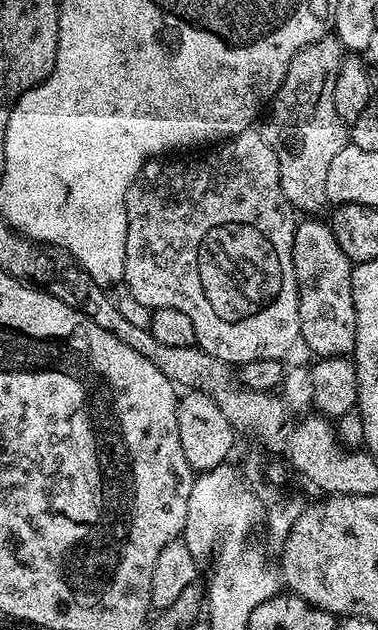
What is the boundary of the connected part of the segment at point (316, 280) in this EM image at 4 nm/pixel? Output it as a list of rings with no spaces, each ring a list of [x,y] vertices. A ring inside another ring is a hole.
[[[305,217],[298,222],[295,229],[295,241],[293,242],[293,268],[295,269],[295,281],[297,282],[297,300],[299,301],[299,325],[301,326],[300,342],[306,343],[311,350],[314,351],[314,356],[330,359],[336,355],[343,355],[346,357],[352,356],[353,346],[355,345],[355,297],[351,293],[351,277],[353,276],[353,268],[355,266],[349,258],[347,253],[343,253],[343,249],[339,249],[339,241],[335,241],[335,233],[332,226],[328,222],[324,223],[324,218],[321,217]]]

